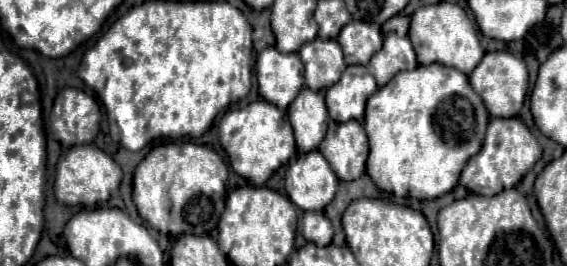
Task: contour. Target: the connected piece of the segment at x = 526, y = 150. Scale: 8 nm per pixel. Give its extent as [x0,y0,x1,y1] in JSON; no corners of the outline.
[479,117,541,189]

